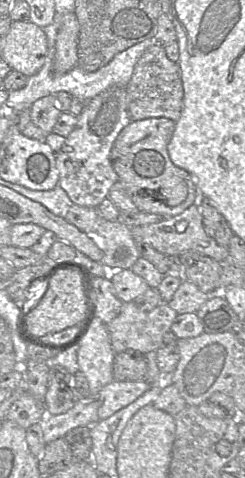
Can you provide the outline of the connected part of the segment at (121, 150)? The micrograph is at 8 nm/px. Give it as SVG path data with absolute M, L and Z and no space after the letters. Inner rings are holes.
M146 118L133 120L116 138L110 152L110 161L126 192L140 212L155 213L163 217L174 217L193 204L198 204L200 193L194 178L184 169L177 167L168 154L168 143L172 138L176 122L169 118ZM171 177L182 178L188 189L187 198L179 205L168 206L158 193L162 181Z

